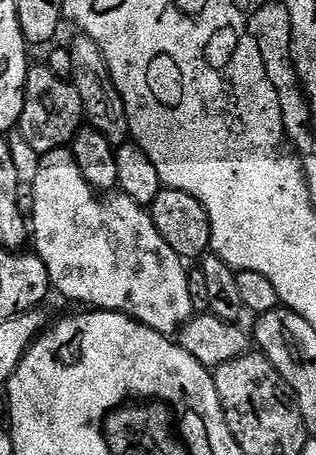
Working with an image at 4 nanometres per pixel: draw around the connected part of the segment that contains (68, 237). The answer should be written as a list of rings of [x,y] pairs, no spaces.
[[[69,147],[57,148],[41,157],[32,189],[34,189],[32,248],[34,244],[33,251],[42,259],[44,266],[48,266],[48,278],[55,293],[59,292],[60,295],[67,296],[68,299],[75,300],[78,304],[86,304],[82,306],[89,306],[94,310],[123,312],[125,316],[133,316],[135,320],[140,320],[143,324],[151,326],[163,326],[162,324],[168,323],[173,316],[183,315],[182,317],[185,317],[187,315],[186,308],[190,308],[194,304],[193,298],[190,297],[190,280],[186,277],[187,265],[182,257],[176,254],[176,250],[172,250],[172,246],[168,246],[168,242],[164,242],[164,238],[160,238],[160,230],[156,230],[149,211],[143,205],[132,202],[132,198],[121,194],[114,194],[109,198],[100,198],[95,188],[86,181],[84,174],[80,174],[80,166],[76,166],[76,158]]]

